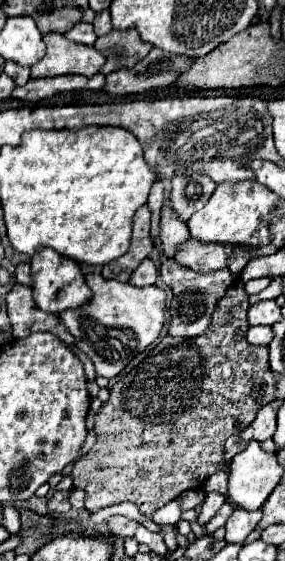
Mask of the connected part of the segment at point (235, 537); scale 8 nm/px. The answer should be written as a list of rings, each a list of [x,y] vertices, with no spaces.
[[[234,508],[232,516],[226,522],[226,542],[228,544],[244,544],[248,534],[258,526],[262,518],[262,510],[248,512],[242,508]]]

